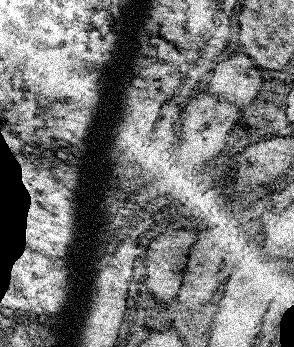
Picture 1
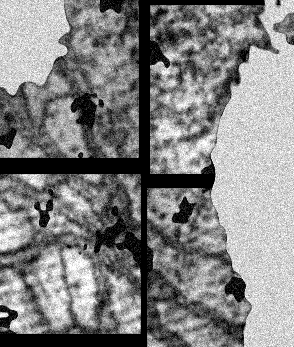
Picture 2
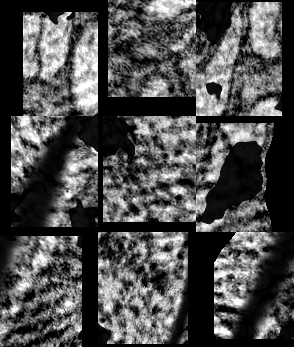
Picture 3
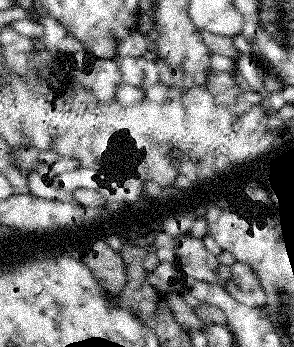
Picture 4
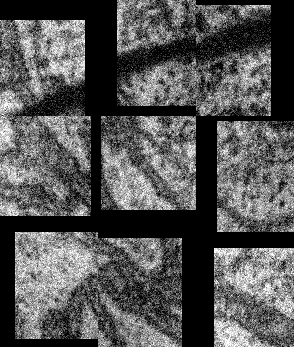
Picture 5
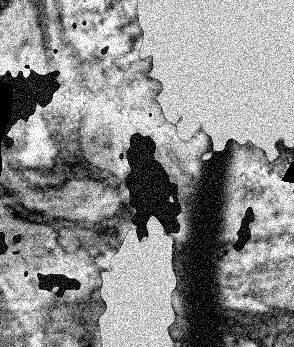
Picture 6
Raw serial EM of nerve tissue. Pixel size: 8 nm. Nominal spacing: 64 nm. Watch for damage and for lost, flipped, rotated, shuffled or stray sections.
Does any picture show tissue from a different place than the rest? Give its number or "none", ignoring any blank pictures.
4

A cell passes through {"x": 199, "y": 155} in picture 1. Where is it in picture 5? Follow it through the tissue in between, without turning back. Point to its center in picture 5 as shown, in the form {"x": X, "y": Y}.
{"x": 131, "y": 190}

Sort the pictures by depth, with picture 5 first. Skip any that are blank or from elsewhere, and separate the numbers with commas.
5, 6, 2, 1, 3

